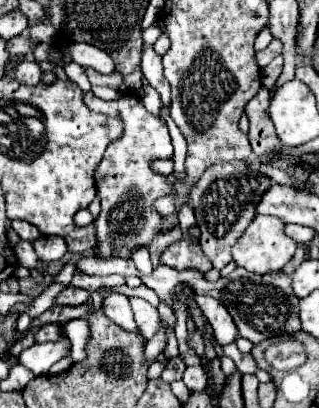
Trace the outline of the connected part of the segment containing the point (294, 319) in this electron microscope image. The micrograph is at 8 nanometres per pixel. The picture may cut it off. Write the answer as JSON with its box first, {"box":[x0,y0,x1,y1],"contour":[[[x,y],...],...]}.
{"box":[180,267,302,343],"contour":[[[236,267],[230,275],[220,277],[216,283],[210,283],[202,271],[194,271],[194,269],[184,269],[180,271],[182,283],[186,281],[196,295],[210,295],[214,299],[218,299],[232,315],[240,335],[252,343],[260,343],[272,337],[280,337],[280,335],[294,335],[298,331],[302,331],[302,323],[300,323],[300,299],[294,295],[292,291],[292,277],[276,271],[276,273],[250,273],[242,267]]]}

